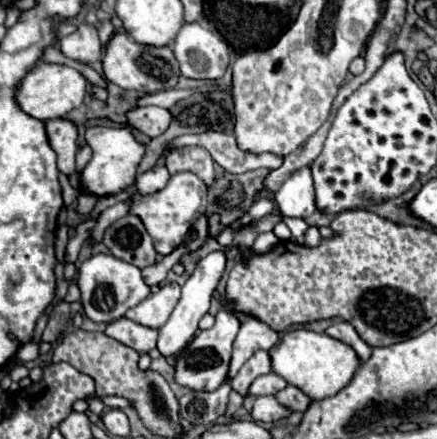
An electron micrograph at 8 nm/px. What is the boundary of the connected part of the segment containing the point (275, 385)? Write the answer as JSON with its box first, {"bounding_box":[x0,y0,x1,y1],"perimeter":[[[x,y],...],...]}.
{"bounding_box":[249,373,287,397],"perimeter":[[[269,373],[269,375],[261,375],[253,381],[249,393],[259,397],[259,395],[275,395],[277,391],[281,391],[283,387],[287,387],[287,381],[281,379],[279,375],[275,373]]]}

